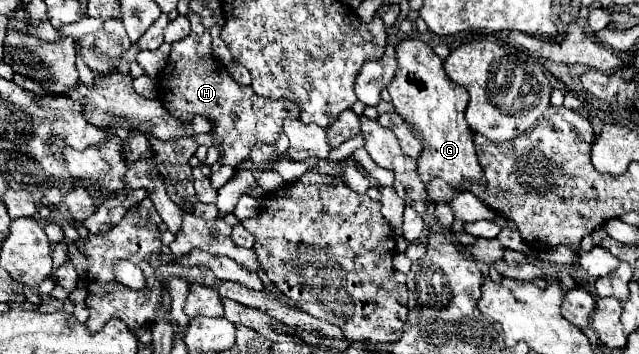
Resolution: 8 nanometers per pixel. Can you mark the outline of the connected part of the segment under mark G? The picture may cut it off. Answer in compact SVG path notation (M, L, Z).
M405 39L397 45L397 61L399 71L395 79L389 83L389 95L393 97L395 111L409 123L419 141L423 143L423 151L419 155L419 177L423 183L439 177L449 185L463 185L465 181L473 181L485 185L483 169L477 161L473 131L465 121L465 107L469 103L467 89L453 83L445 69L443 61L433 53L433 49L417 39Z

